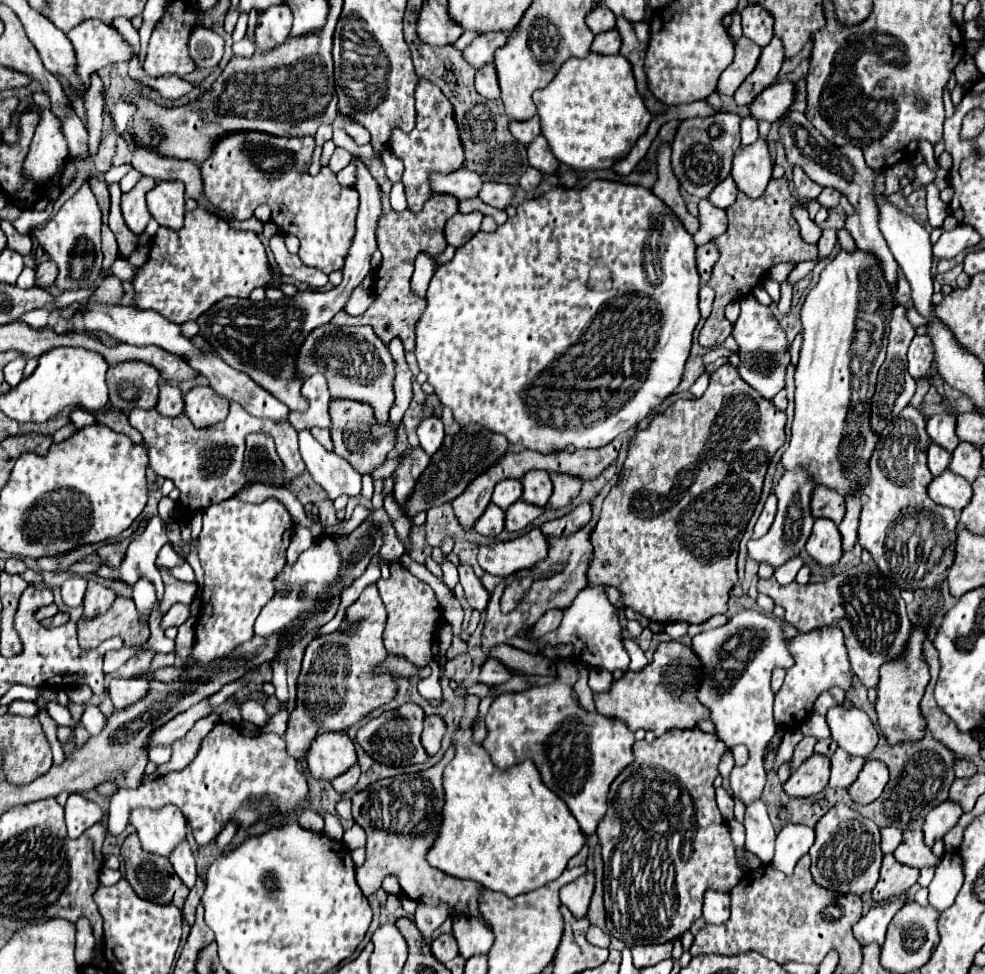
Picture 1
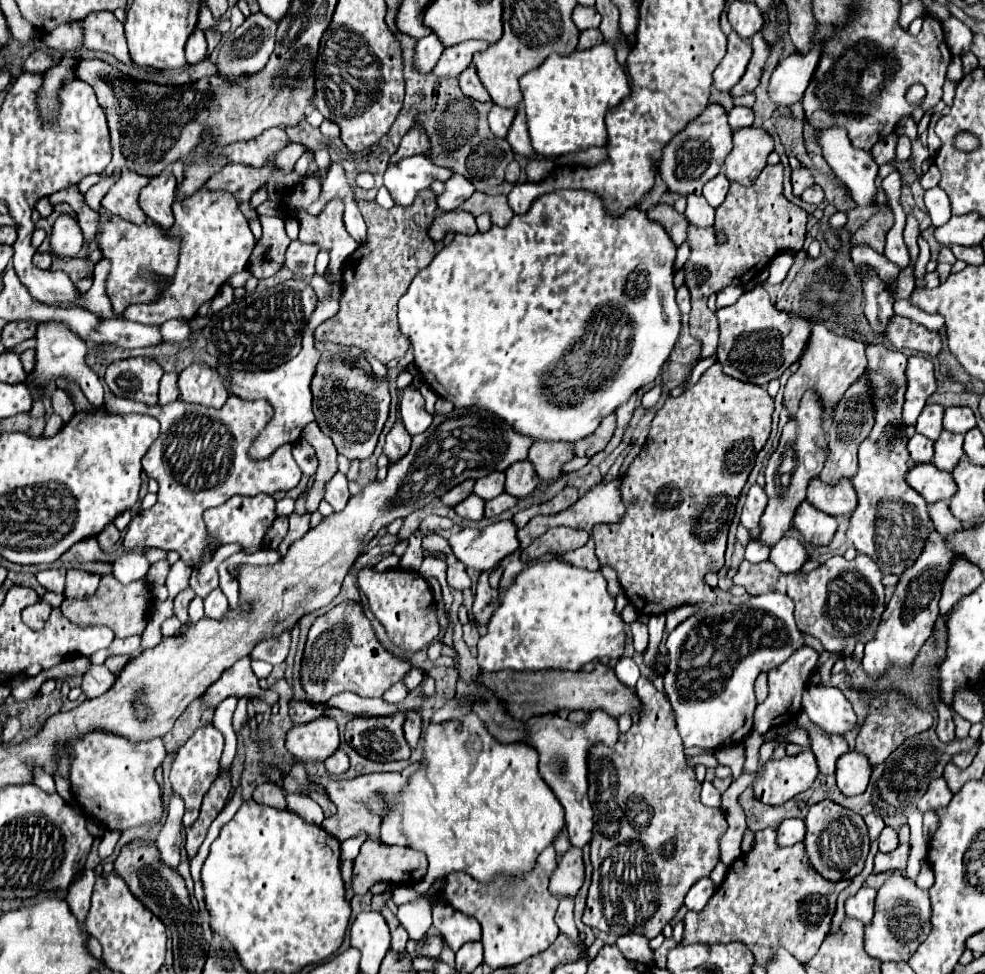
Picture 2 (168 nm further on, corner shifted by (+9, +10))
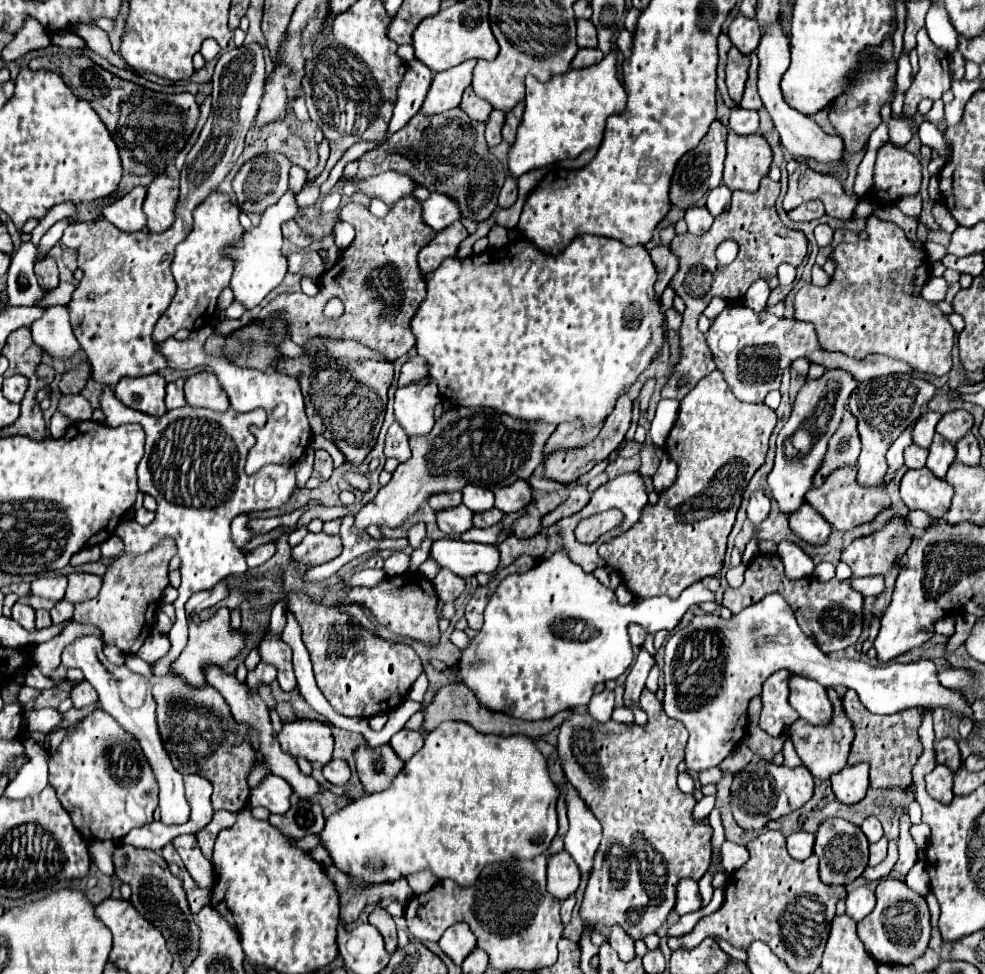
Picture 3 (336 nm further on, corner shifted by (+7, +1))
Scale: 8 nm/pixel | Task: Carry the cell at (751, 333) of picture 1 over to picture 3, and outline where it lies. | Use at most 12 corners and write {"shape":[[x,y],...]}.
{"shape":[[727,306],[707,336],[743,402],[763,402],[805,356],[859,382],[905,372],[887,356],[825,352],[811,324]]}

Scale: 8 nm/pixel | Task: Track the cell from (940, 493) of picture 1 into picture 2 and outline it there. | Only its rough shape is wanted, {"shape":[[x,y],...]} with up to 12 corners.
{"shape":[[917,463],[907,483],[927,503],[957,493],[951,473],[933,463]]}

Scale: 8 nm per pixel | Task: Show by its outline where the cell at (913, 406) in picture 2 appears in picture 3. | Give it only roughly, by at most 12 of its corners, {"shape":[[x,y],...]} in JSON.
{"shape":[[909,428],[887,450],[885,484],[893,480],[893,474],[903,466],[903,450],[911,440]]}

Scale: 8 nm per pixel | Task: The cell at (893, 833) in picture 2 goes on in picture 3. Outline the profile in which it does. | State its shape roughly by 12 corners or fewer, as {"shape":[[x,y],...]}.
{"shape":[[887,838],[869,846],[869,866],[887,856]]}

